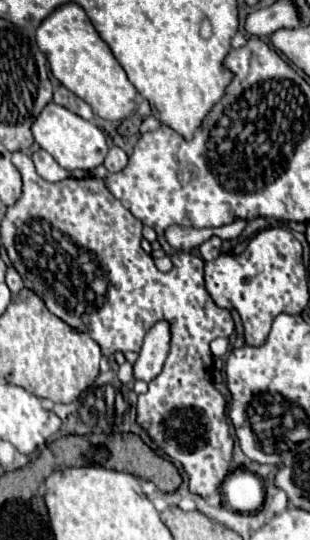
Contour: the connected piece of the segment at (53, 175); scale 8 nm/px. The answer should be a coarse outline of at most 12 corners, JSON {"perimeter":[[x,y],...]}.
{"perimeter":[[45,150],[33,152],[37,174],[47,182],[69,176]]}

